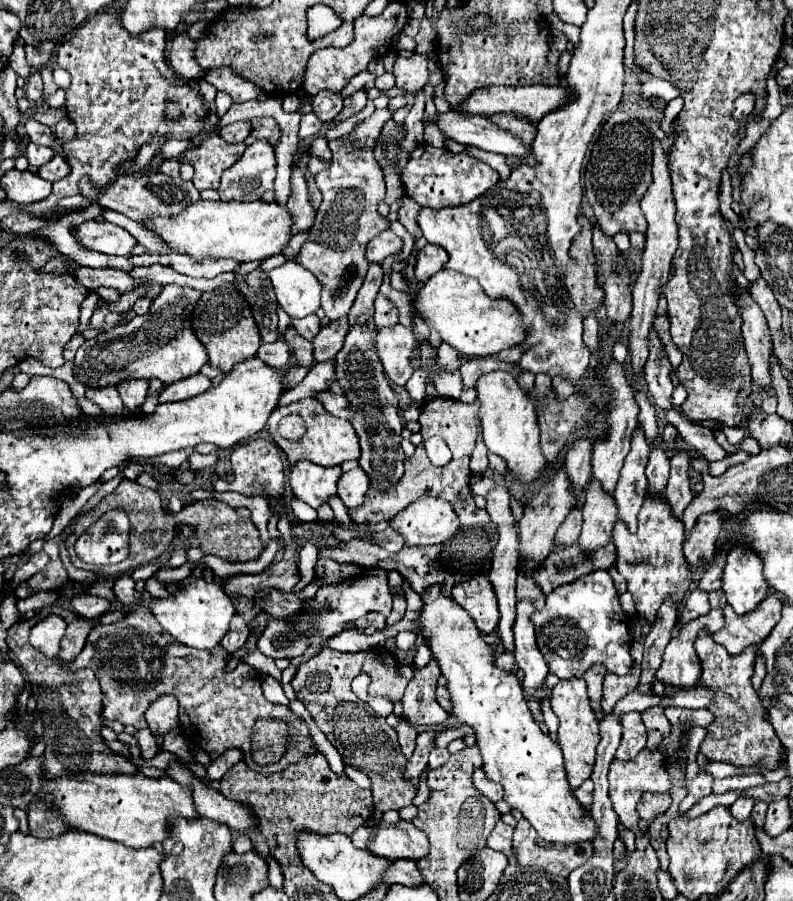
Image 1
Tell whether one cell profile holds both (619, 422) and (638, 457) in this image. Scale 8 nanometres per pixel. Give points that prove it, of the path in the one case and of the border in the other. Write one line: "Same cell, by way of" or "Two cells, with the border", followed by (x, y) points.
Two cells, with the border (613, 496), (618, 479), (620, 478), (620, 471), (631, 449), (633, 434), (640, 427)

